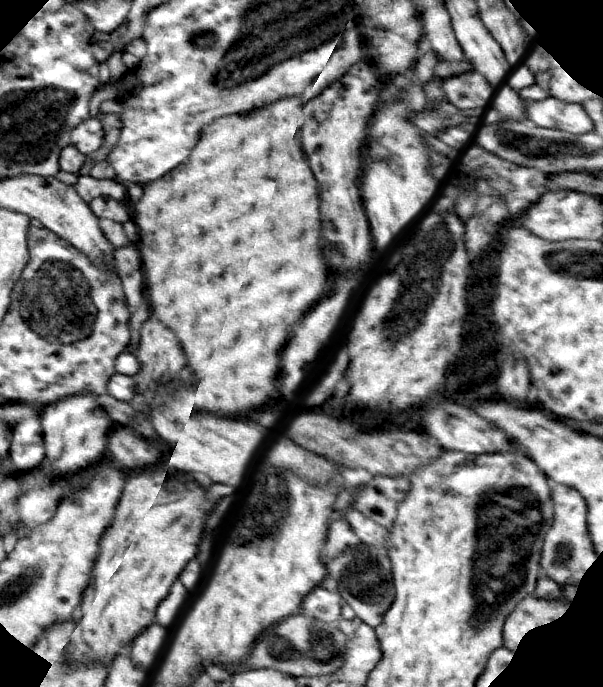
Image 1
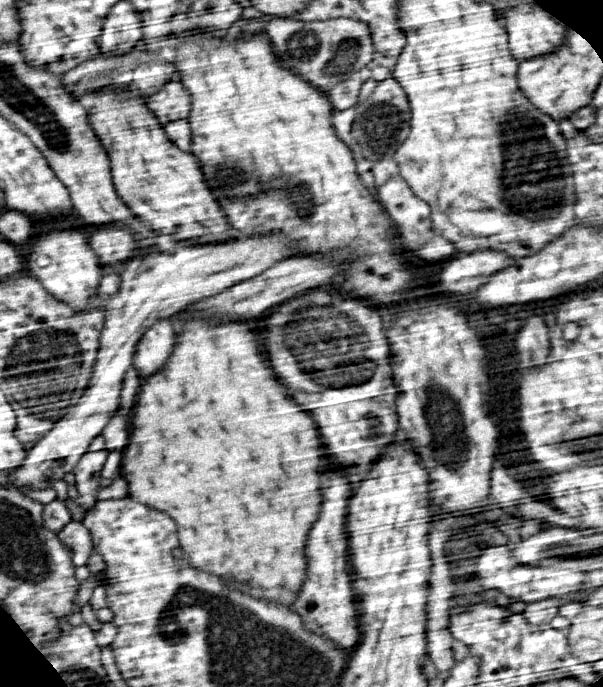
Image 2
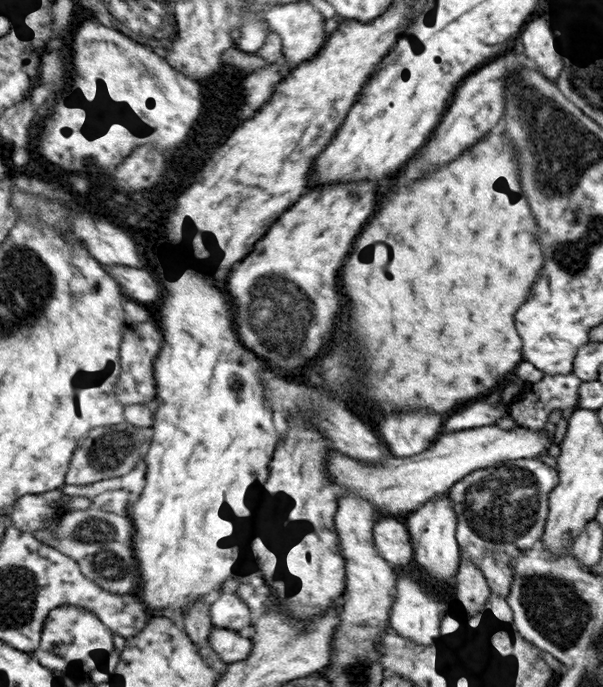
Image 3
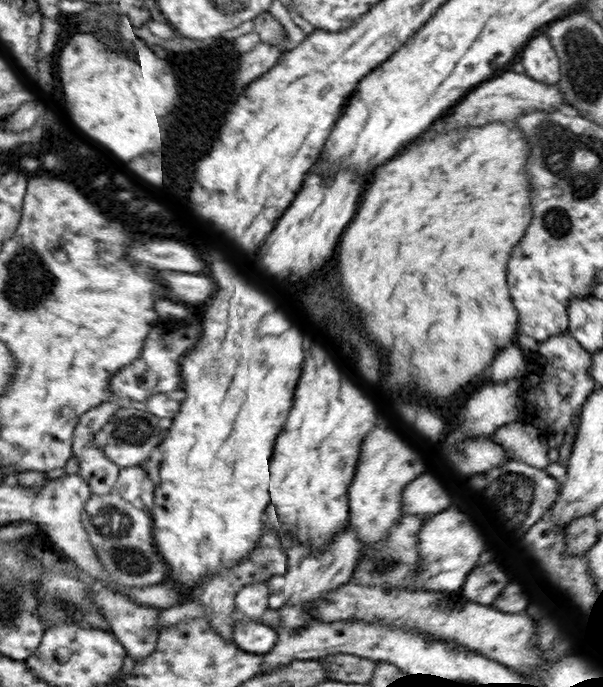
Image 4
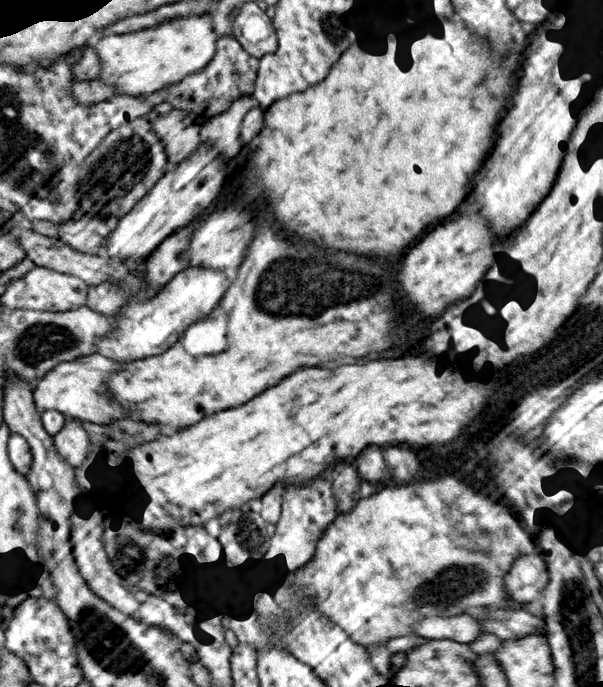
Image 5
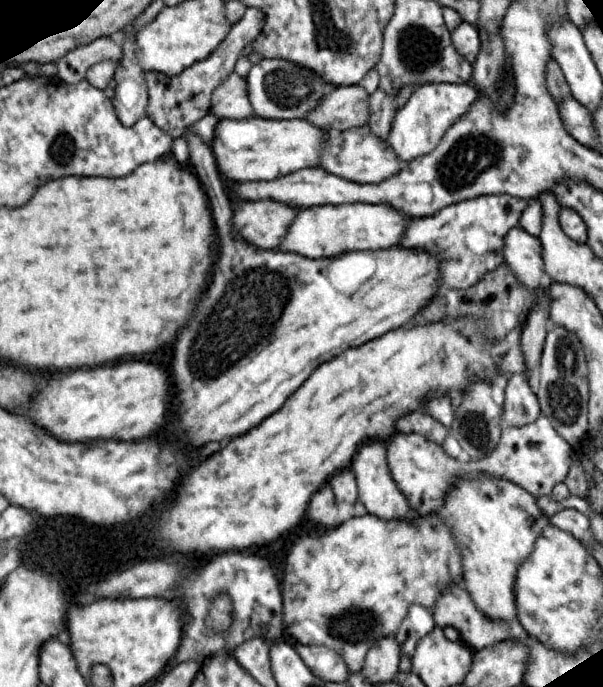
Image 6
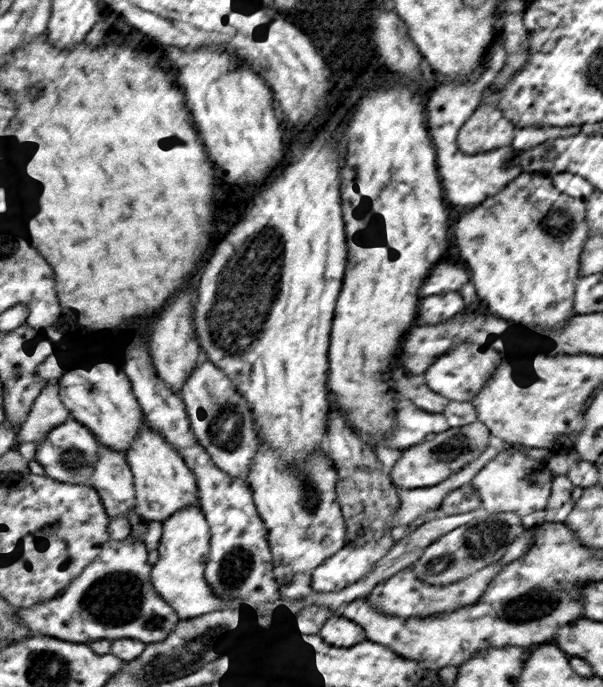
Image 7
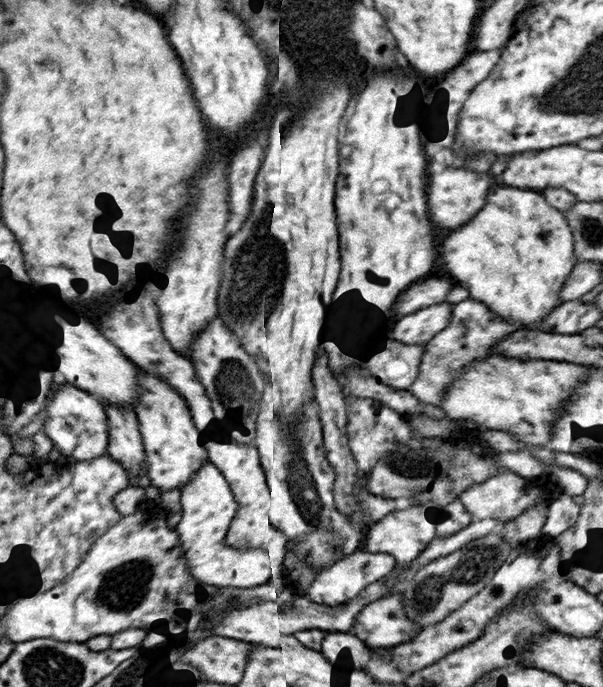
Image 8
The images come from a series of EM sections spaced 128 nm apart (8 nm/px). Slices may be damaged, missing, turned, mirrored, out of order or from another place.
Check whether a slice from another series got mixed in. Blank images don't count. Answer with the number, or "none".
none

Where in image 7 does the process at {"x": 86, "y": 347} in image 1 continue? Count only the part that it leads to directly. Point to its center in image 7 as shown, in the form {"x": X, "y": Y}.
{"x": 67, "y": 454}

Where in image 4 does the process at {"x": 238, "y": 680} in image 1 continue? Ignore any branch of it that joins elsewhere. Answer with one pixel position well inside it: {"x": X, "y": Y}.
{"x": 80, "y": 661}

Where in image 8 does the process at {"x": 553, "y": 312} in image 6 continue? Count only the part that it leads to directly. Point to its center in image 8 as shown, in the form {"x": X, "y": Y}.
{"x": 385, "y": 624}

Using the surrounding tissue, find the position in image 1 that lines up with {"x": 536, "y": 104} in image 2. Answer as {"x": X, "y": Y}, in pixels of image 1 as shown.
{"x": 516, "y": 596}

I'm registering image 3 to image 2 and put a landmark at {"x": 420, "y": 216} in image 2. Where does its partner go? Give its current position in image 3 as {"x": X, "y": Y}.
{"x": 130, "y": 355}

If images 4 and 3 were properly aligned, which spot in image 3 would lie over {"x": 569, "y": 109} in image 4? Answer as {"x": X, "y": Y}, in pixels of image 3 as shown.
{"x": 571, "y": 96}

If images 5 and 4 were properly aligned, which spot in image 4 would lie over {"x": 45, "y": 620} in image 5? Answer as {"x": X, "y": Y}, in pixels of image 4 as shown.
{"x": 106, "y": 658}

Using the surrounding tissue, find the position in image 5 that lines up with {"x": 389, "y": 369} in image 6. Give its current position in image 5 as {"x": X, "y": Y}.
{"x": 257, "y": 432}

